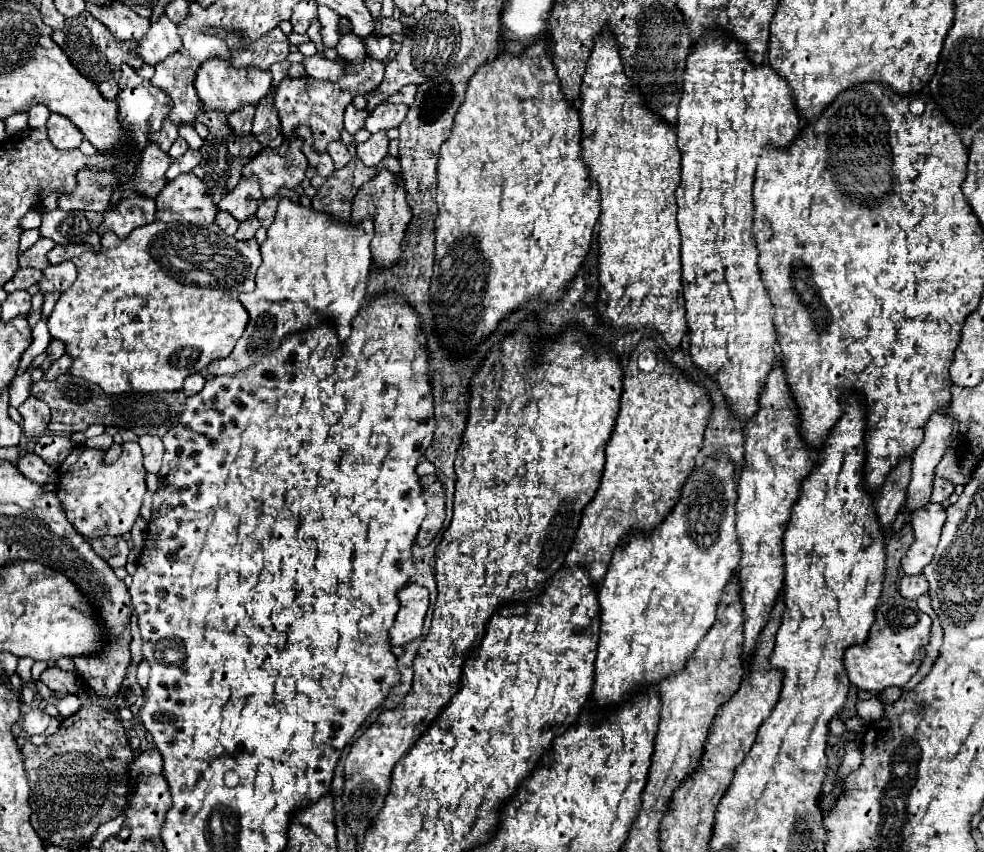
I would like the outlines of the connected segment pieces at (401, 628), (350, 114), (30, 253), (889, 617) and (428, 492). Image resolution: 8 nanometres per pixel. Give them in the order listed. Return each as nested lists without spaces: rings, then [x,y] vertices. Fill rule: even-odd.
[[[409,583],[399,591],[401,609],[397,613],[395,625],[389,629],[391,645],[405,647],[413,639],[421,637],[425,613],[429,607],[429,591],[417,583]]]
[[[349,105],[349,107],[345,109],[345,129],[347,129],[351,135],[355,135],[359,129],[363,129],[365,117],[367,117],[367,111],[359,111],[359,109],[355,109],[353,105]]]
[[[41,237],[31,249],[27,249],[25,253],[19,255],[19,267],[21,267],[21,269],[31,267],[31,269],[39,269],[39,271],[43,271],[43,269],[49,265],[45,253],[47,253],[49,249],[53,249],[53,247],[55,247],[55,243],[51,243],[49,239]]]
[[[895,597],[877,607],[877,619],[869,631],[869,639],[863,645],[849,647],[845,651],[845,669],[849,681],[859,689],[879,693],[887,687],[903,687],[927,657],[927,645],[931,637],[931,617],[923,613],[915,601]]]
[[[433,481],[433,483],[425,485],[423,497],[425,497],[425,505],[427,505],[427,515],[417,533],[417,545],[421,545],[421,547],[431,543],[431,539],[441,531],[441,525],[445,521],[445,495],[443,495],[441,483]]]

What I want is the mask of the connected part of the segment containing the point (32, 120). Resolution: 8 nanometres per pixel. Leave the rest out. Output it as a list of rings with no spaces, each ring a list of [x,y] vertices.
[[[35,105],[31,111],[29,111],[29,127],[43,127],[45,123],[47,123],[47,119],[49,119],[49,113],[51,111],[47,111],[43,105]]]

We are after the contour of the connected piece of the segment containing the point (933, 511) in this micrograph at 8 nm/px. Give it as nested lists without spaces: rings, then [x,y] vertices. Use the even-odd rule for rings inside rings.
[[[925,505],[923,509],[913,513],[911,517],[913,543],[907,555],[901,559],[905,575],[921,575],[923,567],[931,563],[943,523],[945,523],[945,509],[941,505]]]

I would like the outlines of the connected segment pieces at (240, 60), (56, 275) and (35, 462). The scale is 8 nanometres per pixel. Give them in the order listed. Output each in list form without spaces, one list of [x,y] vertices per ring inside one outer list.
[[[275,27],[267,31],[263,37],[251,41],[243,53],[237,53],[231,61],[235,69],[261,69],[267,71],[273,63],[285,61],[289,55],[289,39],[287,35]]]
[[[63,261],[59,265],[49,265],[43,271],[43,279],[39,281],[39,293],[63,293],[71,287],[77,277],[77,269],[71,261]]]
[[[25,453],[25,455],[21,455],[19,461],[17,461],[17,467],[19,467],[19,471],[21,471],[27,479],[31,479],[33,483],[39,483],[39,485],[43,485],[43,483],[51,477],[51,473],[55,471],[53,465],[45,463],[45,461],[43,461],[39,455],[35,455],[35,453]]]

